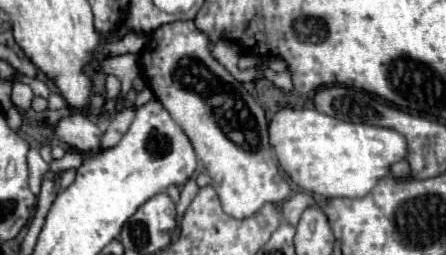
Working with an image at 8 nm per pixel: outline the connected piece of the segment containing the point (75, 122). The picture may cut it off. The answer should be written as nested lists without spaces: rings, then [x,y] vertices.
[[[68,114],[56,122],[54,136],[72,148],[96,152],[100,146],[102,132],[98,130],[98,126],[94,122],[88,120],[88,116]]]

